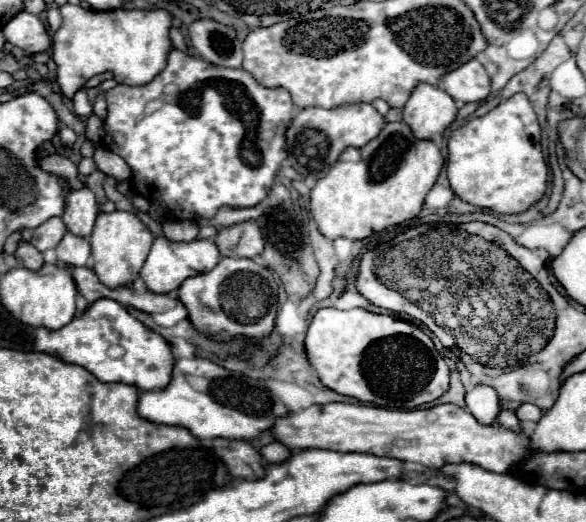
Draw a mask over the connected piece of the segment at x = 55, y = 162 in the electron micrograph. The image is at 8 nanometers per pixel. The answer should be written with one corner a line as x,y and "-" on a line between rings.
51,154
51,156
45,156
45,158
41,158
41,168
43,170
47,170
47,172
53,172
53,174
57,174
57,176
63,176
63,178
67,178
69,180
69,184
75,188
75,190
81,190
85,184
77,178
77,166
69,160
69,158
65,158
65,156
61,156
61,154

